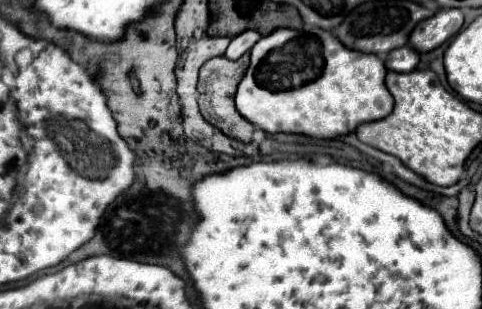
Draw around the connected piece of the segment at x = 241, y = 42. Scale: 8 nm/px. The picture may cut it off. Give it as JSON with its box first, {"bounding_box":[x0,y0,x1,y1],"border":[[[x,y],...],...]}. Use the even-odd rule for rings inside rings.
{"bounding_box":[225,29,261,59],"border":[[[251,29],[235,35],[235,37],[231,39],[227,51],[225,51],[225,57],[229,57],[229,59],[239,59],[243,53],[247,53],[247,51],[257,43],[259,37],[261,37],[261,35],[259,35],[257,31],[251,31]]]}

